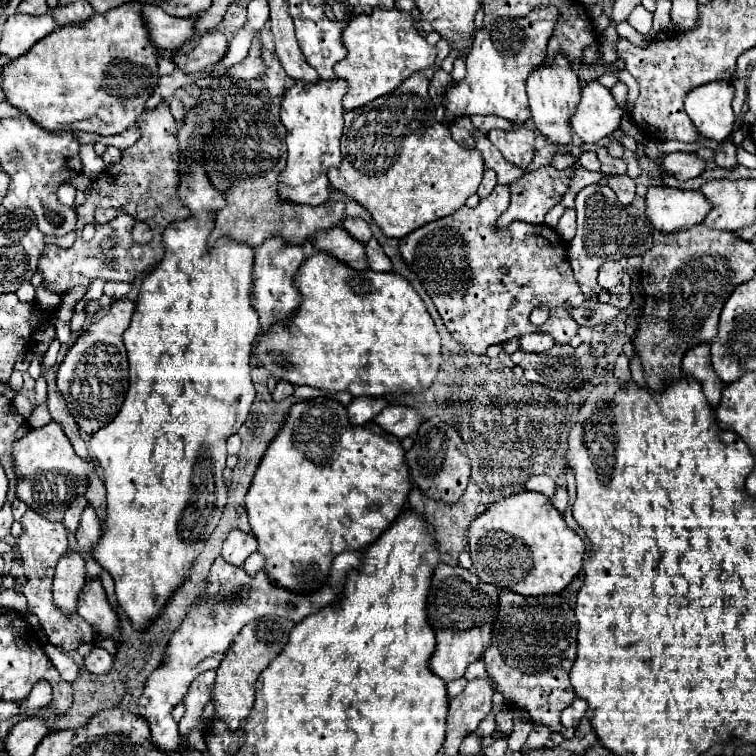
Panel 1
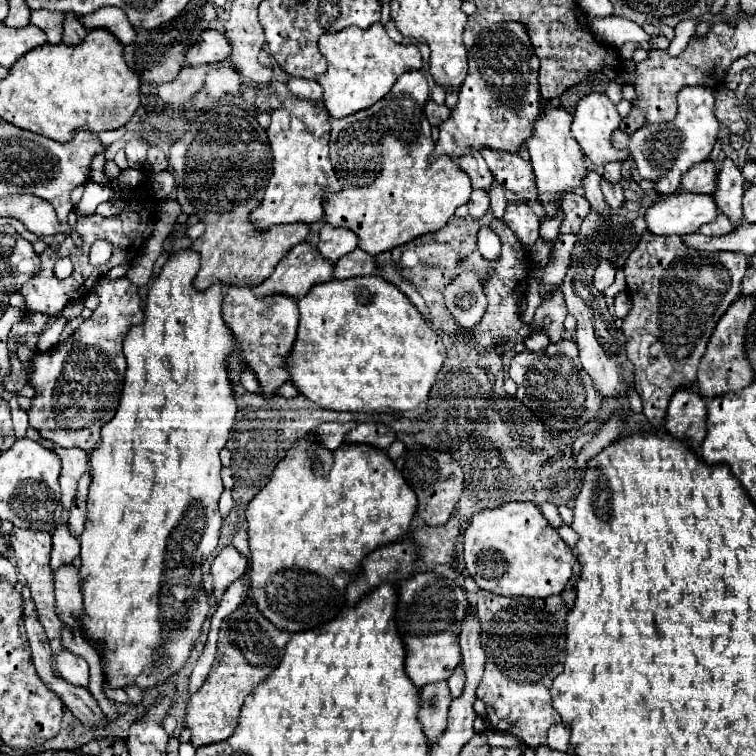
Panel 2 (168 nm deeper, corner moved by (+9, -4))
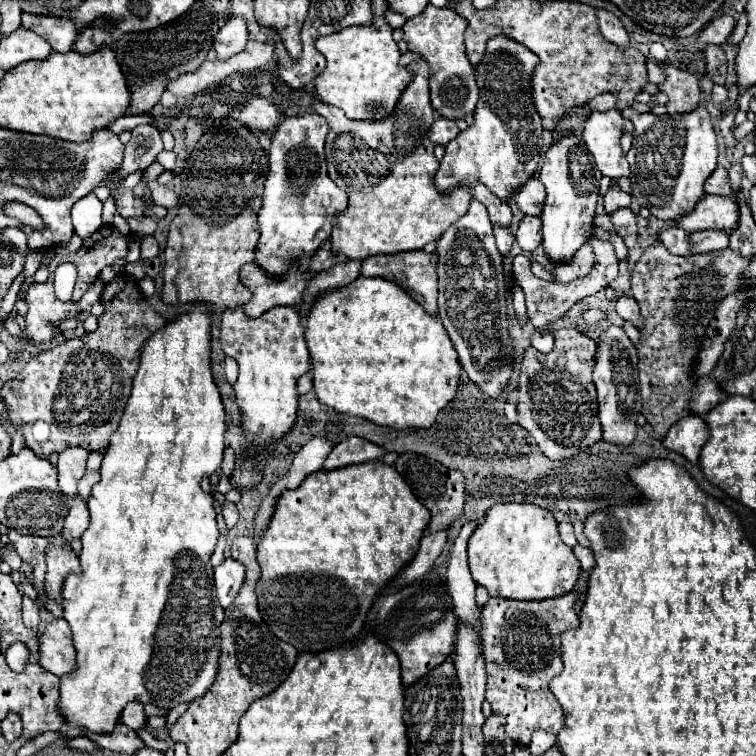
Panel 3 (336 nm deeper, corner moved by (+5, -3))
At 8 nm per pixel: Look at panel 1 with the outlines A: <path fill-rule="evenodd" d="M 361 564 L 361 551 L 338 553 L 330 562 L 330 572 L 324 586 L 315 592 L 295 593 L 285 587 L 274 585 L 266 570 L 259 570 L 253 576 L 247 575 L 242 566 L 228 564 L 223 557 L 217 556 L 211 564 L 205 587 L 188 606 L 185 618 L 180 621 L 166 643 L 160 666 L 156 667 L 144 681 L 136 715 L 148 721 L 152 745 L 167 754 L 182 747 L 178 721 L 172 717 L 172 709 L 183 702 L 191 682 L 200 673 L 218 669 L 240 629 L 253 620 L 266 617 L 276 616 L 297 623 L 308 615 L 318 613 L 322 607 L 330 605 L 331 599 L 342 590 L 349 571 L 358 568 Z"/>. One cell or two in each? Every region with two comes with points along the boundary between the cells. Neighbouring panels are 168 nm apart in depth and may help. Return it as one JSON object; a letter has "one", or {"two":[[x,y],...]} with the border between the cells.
{"A":"one"}

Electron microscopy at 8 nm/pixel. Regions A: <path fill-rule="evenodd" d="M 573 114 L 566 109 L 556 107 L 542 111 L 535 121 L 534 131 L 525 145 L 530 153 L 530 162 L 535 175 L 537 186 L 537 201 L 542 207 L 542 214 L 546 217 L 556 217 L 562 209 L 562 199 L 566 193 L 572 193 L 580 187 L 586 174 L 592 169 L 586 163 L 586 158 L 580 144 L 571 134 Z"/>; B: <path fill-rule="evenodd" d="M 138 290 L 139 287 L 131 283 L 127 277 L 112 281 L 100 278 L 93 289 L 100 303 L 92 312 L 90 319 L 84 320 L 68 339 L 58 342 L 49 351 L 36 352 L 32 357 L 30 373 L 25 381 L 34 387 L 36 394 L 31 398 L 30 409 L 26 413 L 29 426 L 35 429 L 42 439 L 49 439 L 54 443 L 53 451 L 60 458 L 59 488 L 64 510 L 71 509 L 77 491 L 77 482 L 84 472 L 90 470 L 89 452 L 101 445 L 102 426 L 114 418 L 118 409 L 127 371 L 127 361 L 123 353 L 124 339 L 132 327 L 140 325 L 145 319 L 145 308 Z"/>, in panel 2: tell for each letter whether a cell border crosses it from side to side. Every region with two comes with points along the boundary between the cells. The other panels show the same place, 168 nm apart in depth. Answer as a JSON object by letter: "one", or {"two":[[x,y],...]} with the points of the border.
{"A":"one","B":{"two":[[54,444],[60,447],[78,446],[88,452]]}}

